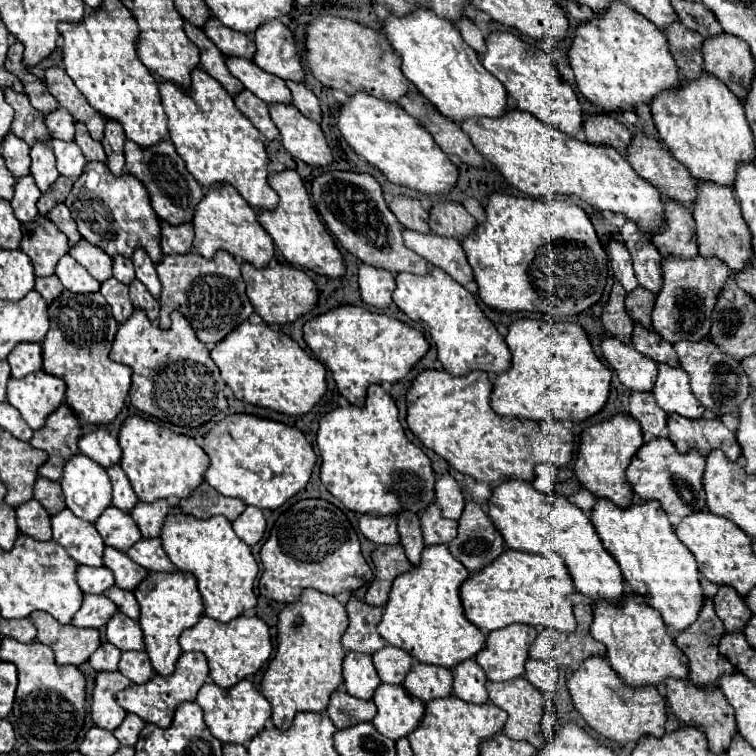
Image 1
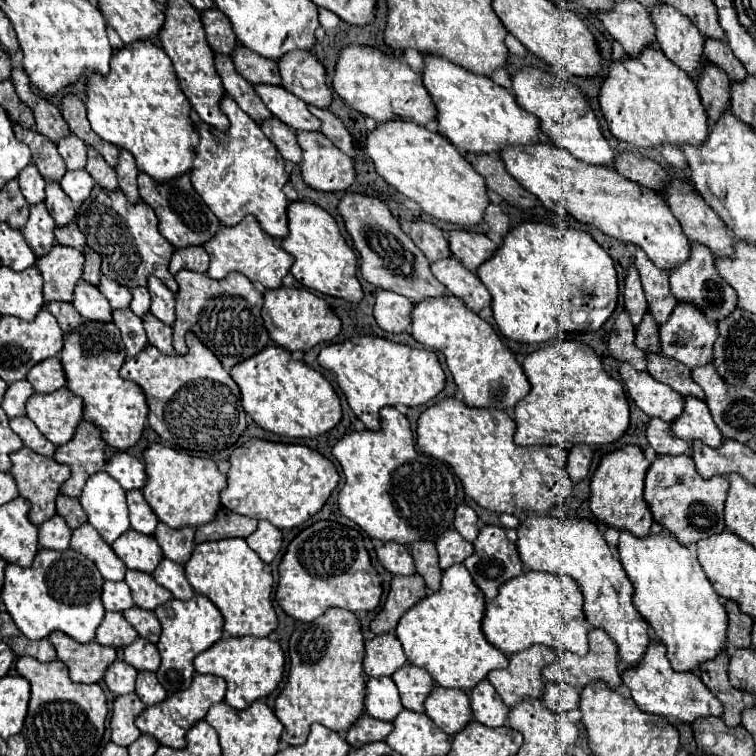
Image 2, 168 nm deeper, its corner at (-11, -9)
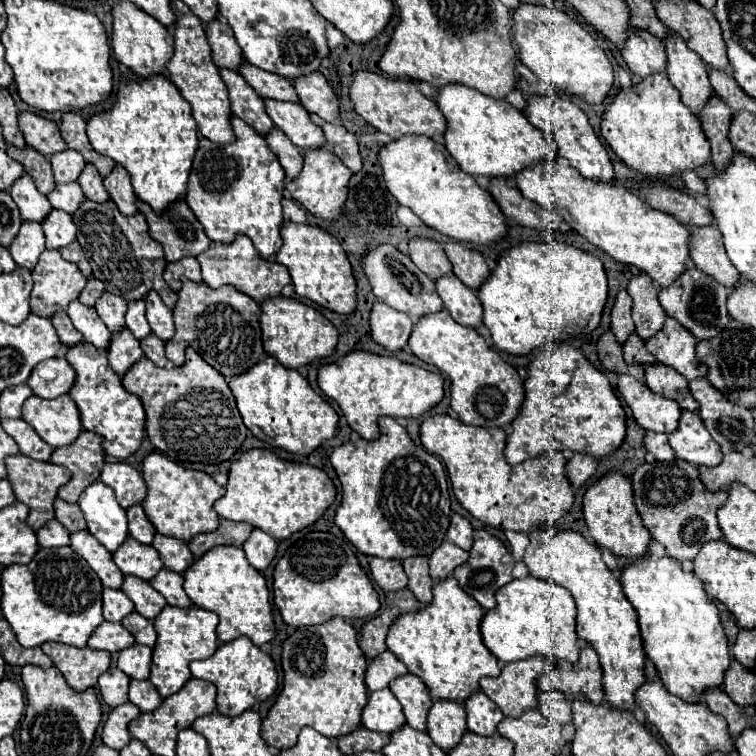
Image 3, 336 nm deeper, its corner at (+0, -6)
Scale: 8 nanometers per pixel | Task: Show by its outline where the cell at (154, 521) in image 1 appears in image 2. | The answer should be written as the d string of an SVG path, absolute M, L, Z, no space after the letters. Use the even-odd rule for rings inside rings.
M157 523L155 535L153 535L163 551L163 555L175 563L185 563L191 555L191 549L195 547L195 535L193 527L185 525L181 529L171 529L165 523Z

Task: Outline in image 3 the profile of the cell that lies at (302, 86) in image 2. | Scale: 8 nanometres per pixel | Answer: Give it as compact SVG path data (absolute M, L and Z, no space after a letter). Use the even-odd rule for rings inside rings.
M320 72L308 74L306 78L296 78L292 80L292 84L300 96L302 106L308 112L318 114L326 122L340 120L340 102Z

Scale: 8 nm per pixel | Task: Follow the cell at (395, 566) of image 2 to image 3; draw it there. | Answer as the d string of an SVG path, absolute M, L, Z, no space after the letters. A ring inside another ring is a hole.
M370 558L370 572L376 584L386 592L396 592L396 590L406 588L406 574L404 574L402 562Z

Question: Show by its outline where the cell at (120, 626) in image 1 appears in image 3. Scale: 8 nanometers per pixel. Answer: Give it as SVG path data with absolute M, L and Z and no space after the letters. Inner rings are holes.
M134 644L128 650L120 652L118 656L118 668L132 680L146 680L150 676L150 664L152 664L152 648Z

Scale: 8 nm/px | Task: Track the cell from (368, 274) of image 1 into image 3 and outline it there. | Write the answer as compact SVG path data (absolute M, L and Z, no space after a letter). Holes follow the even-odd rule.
M376 302L370 312L372 340L390 352L404 350L414 322L408 314L392 310L384 302Z

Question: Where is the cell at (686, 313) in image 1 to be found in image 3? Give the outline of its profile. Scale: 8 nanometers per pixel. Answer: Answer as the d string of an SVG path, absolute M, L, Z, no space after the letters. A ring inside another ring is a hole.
M674 318L666 320L664 330L660 330L656 338L650 338L646 348L660 364L674 368L686 380L702 378L708 374L708 368L704 368L694 354L696 340Z

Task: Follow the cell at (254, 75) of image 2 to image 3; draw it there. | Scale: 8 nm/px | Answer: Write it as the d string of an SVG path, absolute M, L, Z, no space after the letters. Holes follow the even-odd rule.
M244 64L240 68L240 74L244 80L262 96L268 100L280 100L280 102L300 102L294 86L286 80L280 78L278 74L268 74L264 70L256 70L256 66Z

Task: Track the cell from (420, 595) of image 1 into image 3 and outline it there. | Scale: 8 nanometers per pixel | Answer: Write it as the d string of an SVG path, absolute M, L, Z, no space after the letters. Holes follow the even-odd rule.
M446 578L444 582L434 584L434 600L430 606L416 614L404 614L396 624L392 624L386 646L400 662L406 664L410 674L418 676L426 684L434 700L464 702L480 690L478 680L482 676L500 674L496 656L482 642L482 616L484 610L480 604L458 586L456 578Z

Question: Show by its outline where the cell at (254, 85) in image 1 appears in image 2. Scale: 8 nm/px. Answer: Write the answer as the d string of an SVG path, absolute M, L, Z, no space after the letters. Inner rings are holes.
M253 85L255 93L267 105L267 109L289 125L293 131L319 131L319 119L315 119L305 101L283 89L281 85Z

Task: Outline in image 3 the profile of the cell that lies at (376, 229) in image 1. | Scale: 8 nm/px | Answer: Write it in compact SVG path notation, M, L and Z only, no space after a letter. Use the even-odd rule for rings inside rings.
M380 244L376 250L370 250L364 256L364 272L372 284L376 298L400 312L406 312L414 322L418 322L420 316L444 310L442 298L436 294L436 284L428 276L424 276L408 256L404 256L390 244Z

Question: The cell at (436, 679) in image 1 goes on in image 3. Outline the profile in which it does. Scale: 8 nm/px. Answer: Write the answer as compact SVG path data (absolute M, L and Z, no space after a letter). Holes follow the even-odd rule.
M434 702L428 714L428 734L438 748L450 752L466 734L466 710L458 702Z

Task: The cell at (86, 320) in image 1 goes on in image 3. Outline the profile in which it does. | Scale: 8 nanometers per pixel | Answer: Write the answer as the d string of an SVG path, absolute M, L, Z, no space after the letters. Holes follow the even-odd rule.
M80 342L68 348L66 360L76 370L76 382L70 390L70 396L74 398L80 410L84 430L96 432L104 438L104 450L108 456L116 460L124 460L132 456L140 448L146 430L146 414L140 398L128 394L120 378L112 374L112 368L108 366L106 350L96 350L96 346L88 342Z

